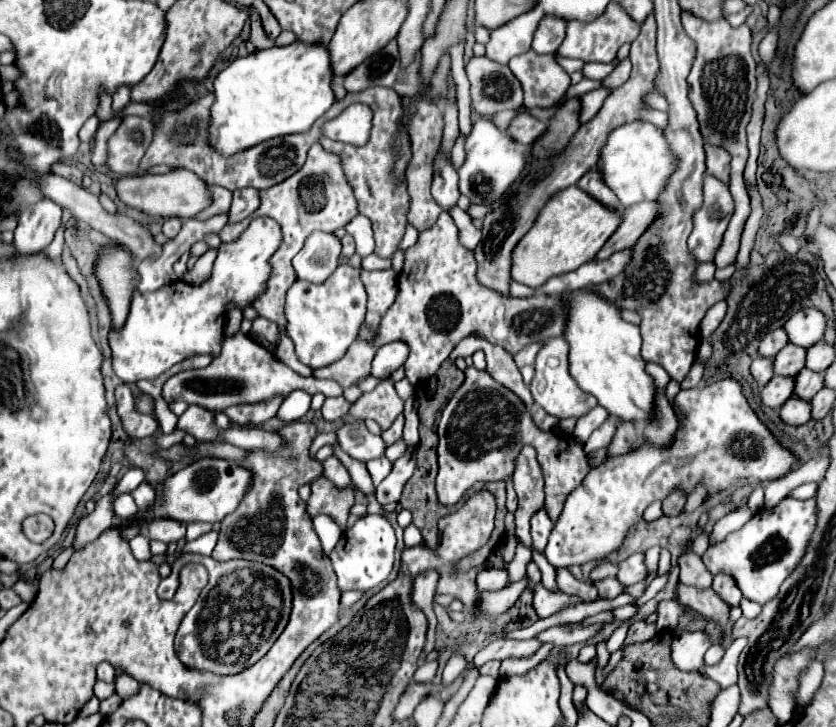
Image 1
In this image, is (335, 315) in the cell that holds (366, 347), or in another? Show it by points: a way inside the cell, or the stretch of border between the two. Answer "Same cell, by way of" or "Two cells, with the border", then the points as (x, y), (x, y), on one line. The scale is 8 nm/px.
Two cells, with the border (313, 369), (323, 368), (337, 362), (358, 338)

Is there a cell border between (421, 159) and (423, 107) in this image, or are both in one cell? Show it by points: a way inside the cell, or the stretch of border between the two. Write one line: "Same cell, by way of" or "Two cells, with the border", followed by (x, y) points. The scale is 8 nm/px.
Same cell, by way of (433, 116)

